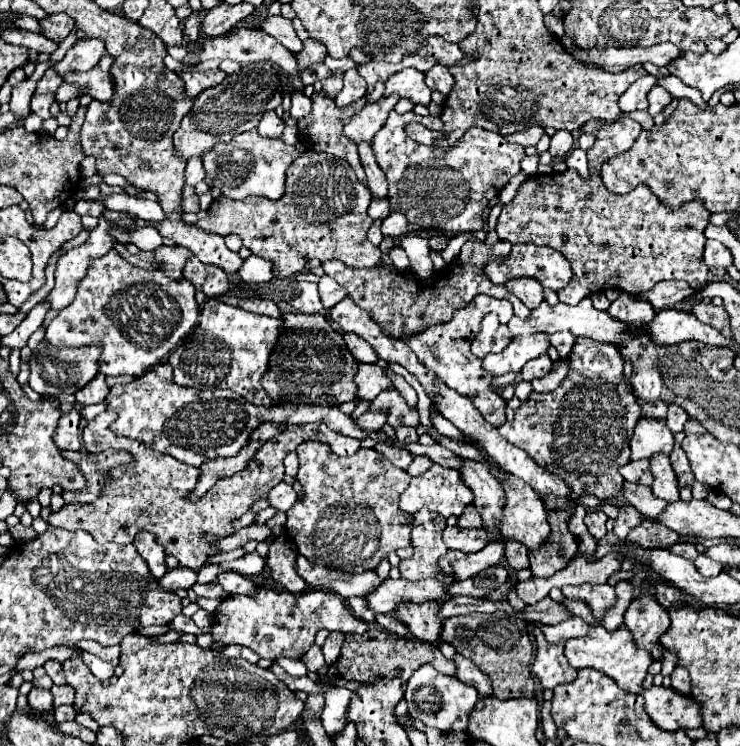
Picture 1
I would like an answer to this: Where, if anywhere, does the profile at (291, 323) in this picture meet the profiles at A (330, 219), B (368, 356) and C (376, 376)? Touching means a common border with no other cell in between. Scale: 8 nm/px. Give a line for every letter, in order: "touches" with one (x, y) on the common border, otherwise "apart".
A: apart
B: touches (348, 348)
C: touches (355, 381)

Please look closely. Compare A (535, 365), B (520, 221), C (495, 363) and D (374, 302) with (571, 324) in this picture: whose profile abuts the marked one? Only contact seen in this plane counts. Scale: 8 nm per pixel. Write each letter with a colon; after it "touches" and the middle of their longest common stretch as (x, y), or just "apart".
A: apart
B: touches (574, 304)
C: touches (532, 332)
D: touches (522, 317)

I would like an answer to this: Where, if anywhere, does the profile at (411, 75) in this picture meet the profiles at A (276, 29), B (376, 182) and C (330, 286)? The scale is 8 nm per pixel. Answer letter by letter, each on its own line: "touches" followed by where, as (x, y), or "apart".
A: apart
B: apart
C: apart

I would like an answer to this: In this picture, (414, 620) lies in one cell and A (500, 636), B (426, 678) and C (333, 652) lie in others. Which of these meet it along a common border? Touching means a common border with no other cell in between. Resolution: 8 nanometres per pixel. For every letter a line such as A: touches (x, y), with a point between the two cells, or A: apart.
A: touches (441, 629)
B: apart
C: apart

